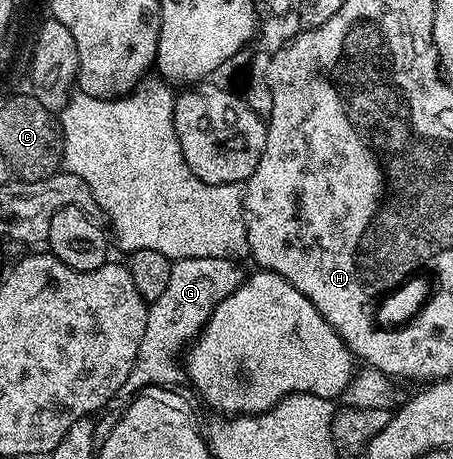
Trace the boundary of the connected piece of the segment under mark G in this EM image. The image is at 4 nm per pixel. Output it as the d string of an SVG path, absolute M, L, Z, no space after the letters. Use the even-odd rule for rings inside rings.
M184 258L173 261L168 287L146 309L144 338L140 338L140 350L136 354L132 374L128 374L128 382L124 382L122 387L123 397L133 398L143 388L151 386L174 386L178 379L183 379L184 368L180 357L187 345L197 341L212 310L216 310L219 302L242 283L244 272L238 267L235 261L224 258Z

